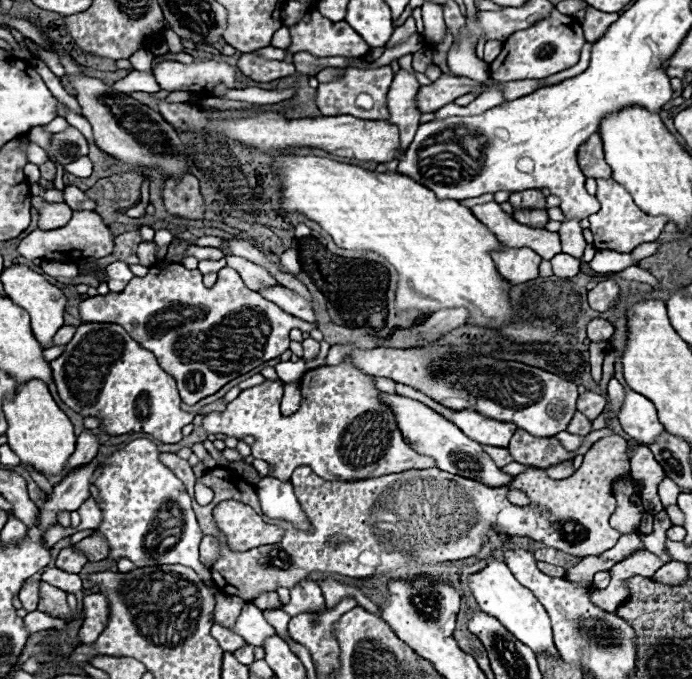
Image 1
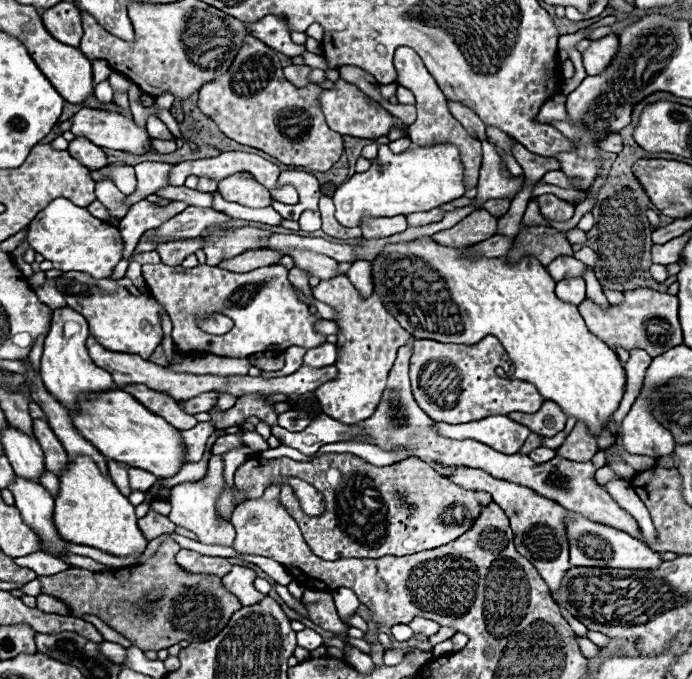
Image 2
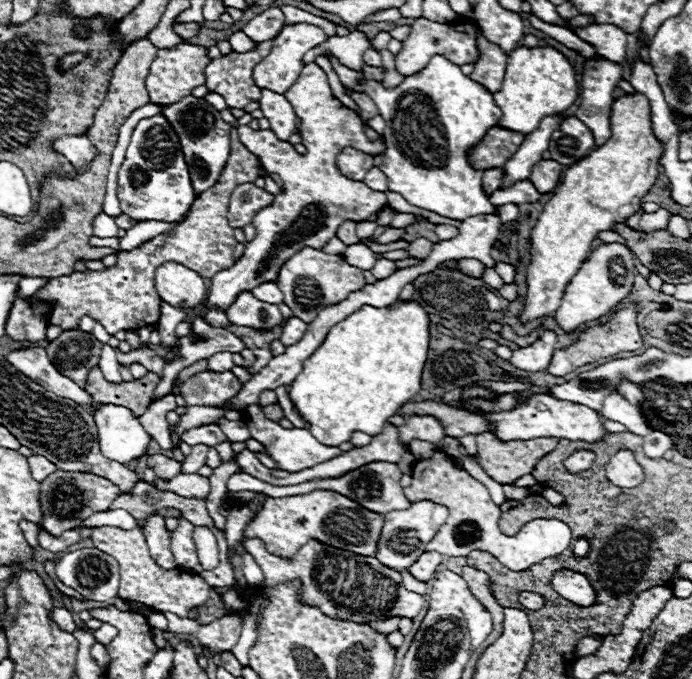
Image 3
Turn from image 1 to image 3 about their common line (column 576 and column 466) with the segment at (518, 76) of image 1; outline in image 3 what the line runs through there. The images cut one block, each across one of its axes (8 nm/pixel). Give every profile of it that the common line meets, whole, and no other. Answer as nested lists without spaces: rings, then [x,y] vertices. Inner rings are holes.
[[[418,18],[412,26],[410,26],[410,34],[406,40],[402,40],[402,50],[394,56],[396,62],[396,70],[404,76],[418,72],[420,68],[424,68],[424,64],[428,64],[428,60],[436,54],[436,52],[444,52],[444,56],[448,56],[454,64],[466,64],[466,62],[476,62],[476,46],[474,46],[474,26],[468,20],[456,20],[452,24],[440,24],[440,22],[430,22],[426,18]]]

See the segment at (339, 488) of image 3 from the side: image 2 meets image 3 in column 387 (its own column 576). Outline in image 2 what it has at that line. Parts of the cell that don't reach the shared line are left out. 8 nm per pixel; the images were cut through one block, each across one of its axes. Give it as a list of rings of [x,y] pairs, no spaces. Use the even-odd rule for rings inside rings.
[[[414,336],[408,338],[408,342],[398,350],[398,358],[390,370],[390,378],[388,378],[388,386],[382,394],[382,402],[376,408],[374,416],[360,422],[364,426],[364,432],[360,436],[370,436],[376,440],[376,444],[382,450],[398,450],[398,448],[410,448],[420,460],[430,462],[442,462],[442,464],[462,464],[468,468],[480,468],[484,472],[490,472],[496,478],[504,478],[504,480],[512,480],[516,484],[524,484],[526,488],[532,488],[534,492],[540,492],[540,496],[548,496],[550,500],[556,500],[560,506],[568,508],[570,512],[582,514],[584,518],[598,522],[598,524],[606,524],[612,528],[618,528],[622,532],[628,532],[630,536],[638,538],[640,536],[640,526],[638,522],[624,510],[618,506],[618,502],[606,492],[606,486],[596,484],[594,480],[594,464],[592,462],[570,462],[564,460],[560,456],[556,456],[554,460],[546,462],[546,464],[534,464],[528,456],[522,454],[502,454],[492,450],[490,446],[484,446],[476,440],[448,440],[448,438],[440,438],[430,426],[432,420],[418,408],[418,404],[412,398],[410,392],[410,376],[408,376],[408,364],[410,364],[410,356],[412,356],[412,344],[414,344]]]

